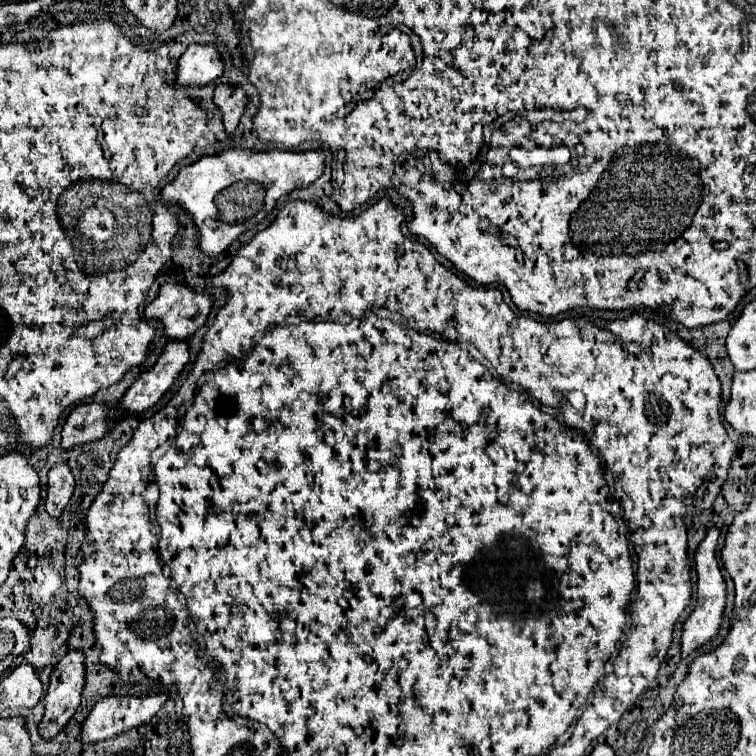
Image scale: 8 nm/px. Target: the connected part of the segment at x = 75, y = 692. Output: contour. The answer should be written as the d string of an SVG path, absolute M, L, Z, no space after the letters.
M70 651L54 667L44 695L44 717L38 725L40 737L54 739L72 719L80 705L84 685L84 653Z

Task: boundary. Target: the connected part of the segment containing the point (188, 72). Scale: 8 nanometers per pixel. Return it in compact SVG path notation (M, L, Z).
M190 45L178 61L176 83L186 87L204 87L216 81L224 71L220 53L214 45Z

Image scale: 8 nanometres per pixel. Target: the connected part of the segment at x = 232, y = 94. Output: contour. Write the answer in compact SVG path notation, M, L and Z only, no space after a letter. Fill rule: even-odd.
M220 83L214 89L214 105L222 111L222 123L226 135L232 135L246 105L248 97L242 91L240 85L230 85L230 83Z

